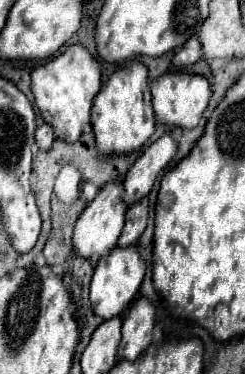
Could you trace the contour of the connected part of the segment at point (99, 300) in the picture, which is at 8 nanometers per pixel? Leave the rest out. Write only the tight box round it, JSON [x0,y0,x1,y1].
[89,247,145,319]

